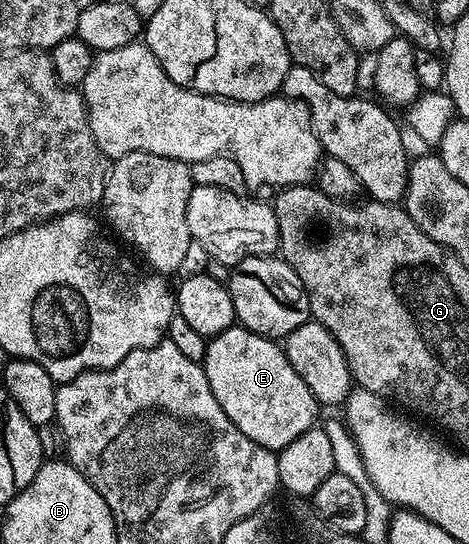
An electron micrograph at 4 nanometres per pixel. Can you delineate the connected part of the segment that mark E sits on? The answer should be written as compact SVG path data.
M233 326L208 340L202 363L210 390L214 390L218 406L226 410L226 418L246 438L258 442L258 446L273 450L285 448L317 423L314 394L302 382L298 370L290 366L288 355L275 339L259 336L243 326Z

